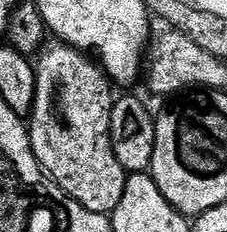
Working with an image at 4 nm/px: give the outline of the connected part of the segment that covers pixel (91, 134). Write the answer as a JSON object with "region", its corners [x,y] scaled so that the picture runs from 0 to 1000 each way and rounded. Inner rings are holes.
{"region":[[[256,168],[216,172],[172,237],[181,267],[150,289],[154,409],[167,427],[233,427],[229,478],[194,522],[220,539],[238,616],[264,634],[260,733],[238,754],[251,797],[352,888],[405,914],[489,922],[537,858],[564,767],[559,724],[493,629],[498,362],[427,267]]]}

